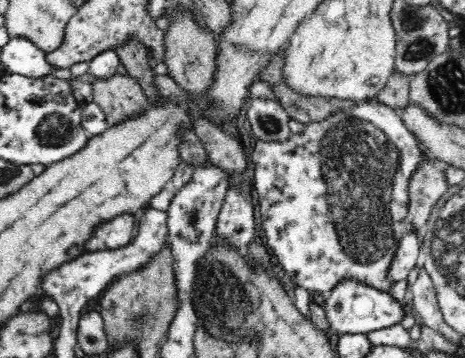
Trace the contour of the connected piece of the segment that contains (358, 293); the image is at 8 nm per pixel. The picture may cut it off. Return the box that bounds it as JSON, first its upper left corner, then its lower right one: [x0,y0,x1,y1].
[325,280,406,335]

